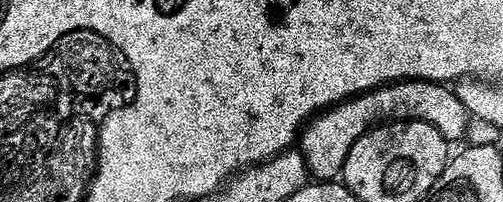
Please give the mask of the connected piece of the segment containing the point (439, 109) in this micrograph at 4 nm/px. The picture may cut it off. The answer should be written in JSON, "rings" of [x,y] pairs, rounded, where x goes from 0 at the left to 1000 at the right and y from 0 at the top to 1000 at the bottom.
{"rings":[[[783,406],[775,426],[753,426],[732,465],[716,465],[710,485],[696,485],[656,545],[642,550],[610,609],[600,663],[600,757],[612,817],[614,866],[628,891],[668,891],[684,856],[684,817],[696,772],[696,733],[712,713],[722,663],[751,624],[785,614],[791,604],[845,604],[873,653],[893,713],[920,708],[930,678],[930,624],[938,609],[938,569],[930,559],[926,515],[911,495],[905,441],[871,406]]]}

